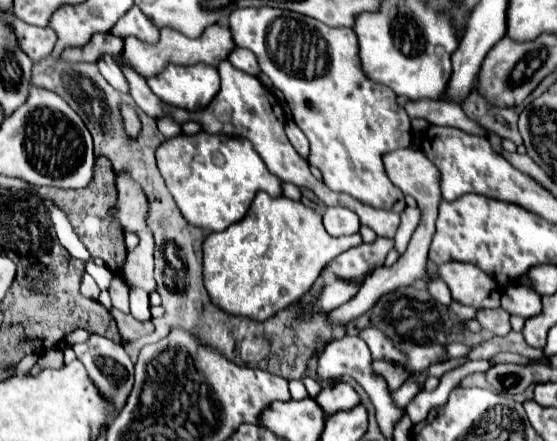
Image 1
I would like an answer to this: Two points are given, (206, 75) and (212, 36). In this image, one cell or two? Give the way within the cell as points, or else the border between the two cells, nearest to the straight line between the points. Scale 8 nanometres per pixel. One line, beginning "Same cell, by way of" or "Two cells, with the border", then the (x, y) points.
Two cells, with the border (146, 79), (149, 76), (158, 74), (169, 64), (187, 67), (198, 63), (205, 63), (209, 66), (217, 67)

